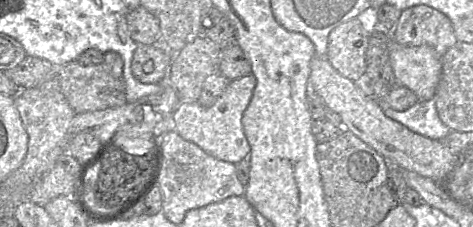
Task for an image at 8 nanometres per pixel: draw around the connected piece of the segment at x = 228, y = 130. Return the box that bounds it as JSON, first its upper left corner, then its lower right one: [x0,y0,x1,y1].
[172,74,256,164]

